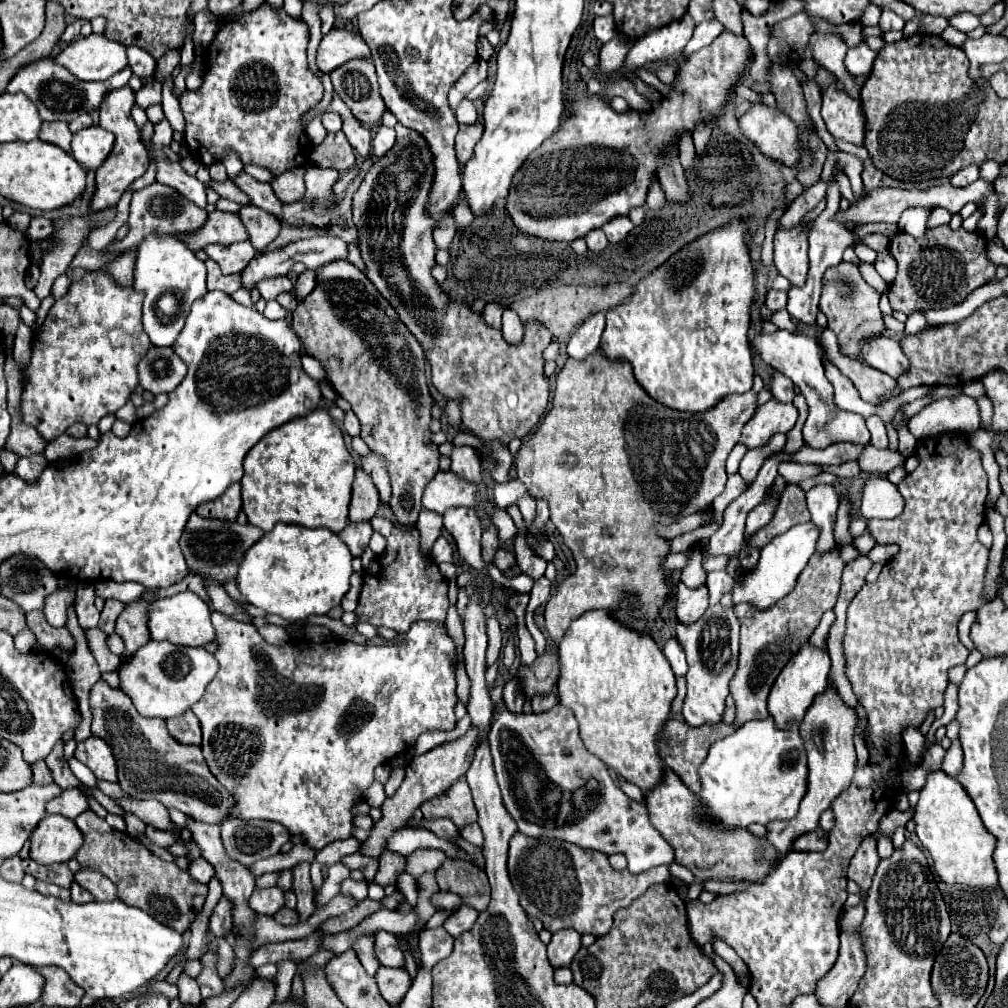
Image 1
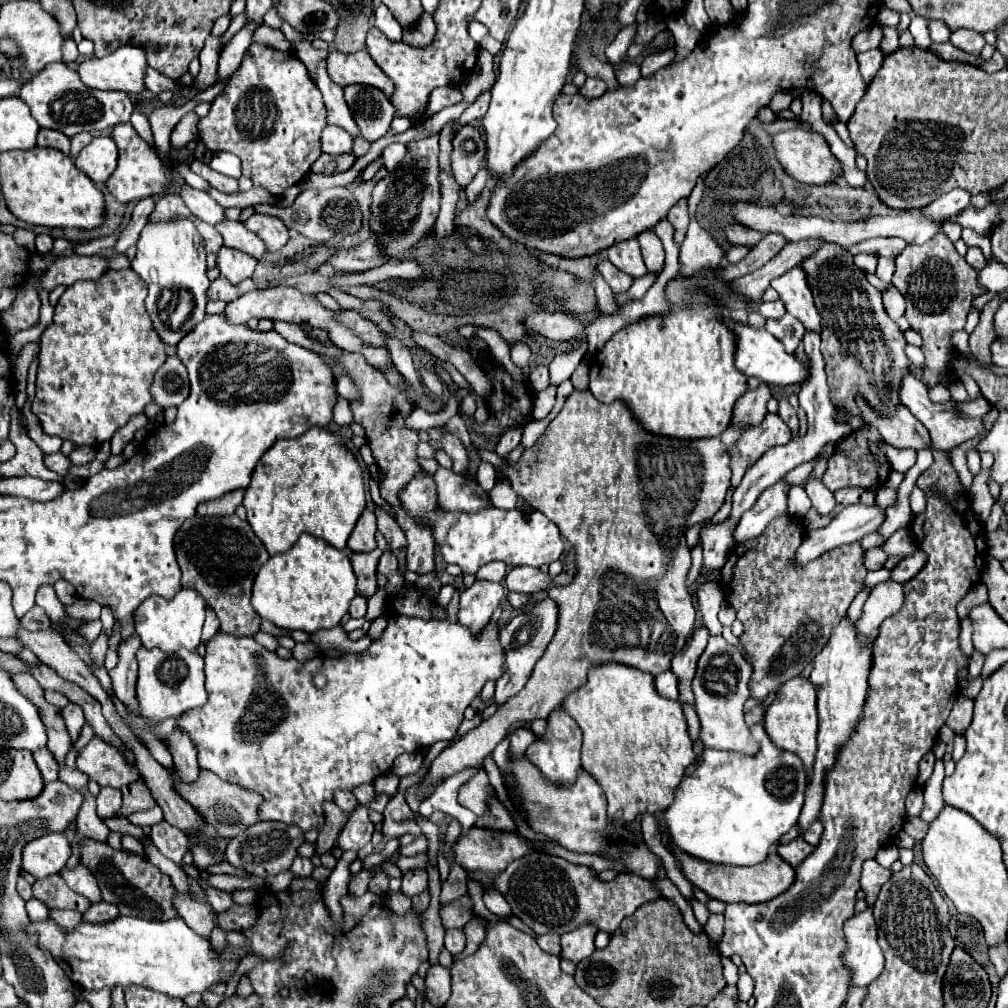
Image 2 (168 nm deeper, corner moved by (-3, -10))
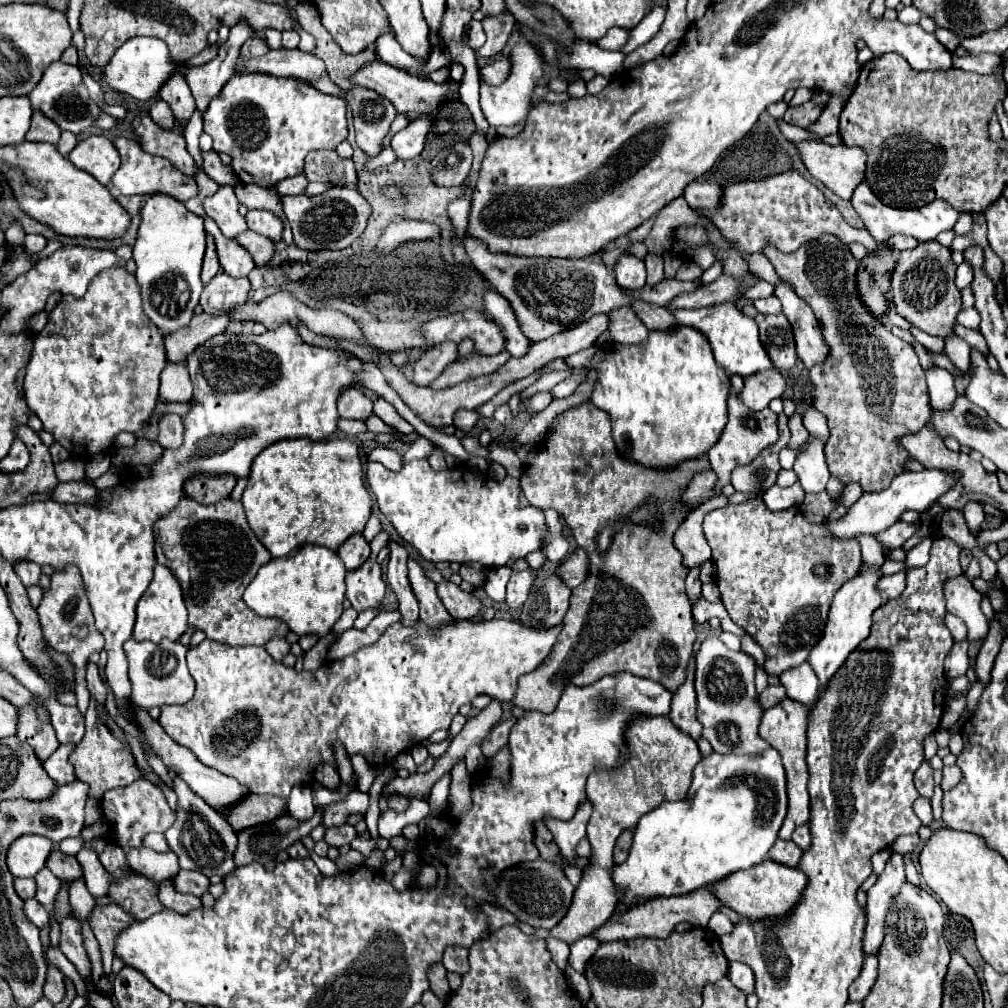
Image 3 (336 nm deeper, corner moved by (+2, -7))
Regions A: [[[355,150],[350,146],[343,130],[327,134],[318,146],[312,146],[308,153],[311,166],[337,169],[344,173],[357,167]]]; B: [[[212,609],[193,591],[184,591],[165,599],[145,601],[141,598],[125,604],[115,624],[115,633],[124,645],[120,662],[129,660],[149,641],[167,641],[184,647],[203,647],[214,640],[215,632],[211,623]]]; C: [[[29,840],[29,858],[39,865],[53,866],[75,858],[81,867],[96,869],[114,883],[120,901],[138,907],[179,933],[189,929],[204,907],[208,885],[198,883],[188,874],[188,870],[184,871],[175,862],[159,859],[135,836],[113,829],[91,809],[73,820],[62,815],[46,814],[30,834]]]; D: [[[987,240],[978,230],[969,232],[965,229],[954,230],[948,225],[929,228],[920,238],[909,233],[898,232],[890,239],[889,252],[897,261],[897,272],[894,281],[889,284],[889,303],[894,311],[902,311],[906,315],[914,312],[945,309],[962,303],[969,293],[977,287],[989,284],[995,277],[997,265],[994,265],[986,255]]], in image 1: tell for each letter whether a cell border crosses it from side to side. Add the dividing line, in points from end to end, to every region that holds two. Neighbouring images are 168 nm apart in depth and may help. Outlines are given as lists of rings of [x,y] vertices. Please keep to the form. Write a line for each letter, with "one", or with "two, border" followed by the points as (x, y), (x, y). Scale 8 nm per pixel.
A: one
B: two, border (151, 601), (146, 610), (147, 631), (151, 639)
C: two, border (73, 820), (82, 835), (82, 842), (77, 848), (75, 857)
D: one

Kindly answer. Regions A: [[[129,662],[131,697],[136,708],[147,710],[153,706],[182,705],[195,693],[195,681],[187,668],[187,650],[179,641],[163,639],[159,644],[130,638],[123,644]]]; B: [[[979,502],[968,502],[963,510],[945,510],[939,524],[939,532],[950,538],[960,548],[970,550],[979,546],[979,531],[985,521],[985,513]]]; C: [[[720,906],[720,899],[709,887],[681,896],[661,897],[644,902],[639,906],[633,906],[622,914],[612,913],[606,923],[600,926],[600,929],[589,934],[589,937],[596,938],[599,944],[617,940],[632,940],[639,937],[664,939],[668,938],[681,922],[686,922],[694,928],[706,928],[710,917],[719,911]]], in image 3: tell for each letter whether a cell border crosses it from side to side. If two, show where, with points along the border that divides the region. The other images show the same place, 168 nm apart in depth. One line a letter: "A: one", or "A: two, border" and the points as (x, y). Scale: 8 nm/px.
A: one
B: two, border (963, 510), (962, 515), (965, 522), (978, 533)
C: one

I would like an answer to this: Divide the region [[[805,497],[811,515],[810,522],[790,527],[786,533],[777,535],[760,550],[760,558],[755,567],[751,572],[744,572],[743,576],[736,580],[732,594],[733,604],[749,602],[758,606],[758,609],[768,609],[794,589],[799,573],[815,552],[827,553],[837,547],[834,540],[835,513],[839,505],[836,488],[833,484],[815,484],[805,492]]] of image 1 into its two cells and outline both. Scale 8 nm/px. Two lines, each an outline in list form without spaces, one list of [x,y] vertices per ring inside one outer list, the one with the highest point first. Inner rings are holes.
[[[815,484],[805,492],[807,509],[809,509],[812,523],[821,529],[820,538],[815,552],[827,553],[837,547],[834,540],[835,513],[839,505],[839,495],[832,485]]]
[[[812,520],[807,523],[799,523],[790,527],[786,533],[777,535],[760,550],[760,558],[751,572],[744,572],[743,576],[736,580],[733,587],[732,602],[749,602],[758,606],[758,609],[768,609],[776,601],[790,593],[798,575],[806,567],[808,560],[815,554],[815,549],[820,538],[821,529]]]

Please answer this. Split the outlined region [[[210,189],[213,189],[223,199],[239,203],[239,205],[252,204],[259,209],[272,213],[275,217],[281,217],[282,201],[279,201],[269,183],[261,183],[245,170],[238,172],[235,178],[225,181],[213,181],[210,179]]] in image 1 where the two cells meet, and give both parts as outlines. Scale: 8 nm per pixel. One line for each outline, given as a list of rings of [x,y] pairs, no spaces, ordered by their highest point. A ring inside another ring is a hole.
[[[244,169],[238,172],[232,180],[240,191],[246,193],[252,205],[272,213],[275,217],[281,217],[282,201],[279,201],[274,195],[269,183],[261,183],[251,175],[248,175],[248,173],[245,173]]]
[[[228,178],[225,181],[213,181],[213,179],[210,179],[210,189],[216,191],[221,198],[234,201],[241,206],[251,204],[246,193],[240,191],[240,189],[234,185],[231,178]]]

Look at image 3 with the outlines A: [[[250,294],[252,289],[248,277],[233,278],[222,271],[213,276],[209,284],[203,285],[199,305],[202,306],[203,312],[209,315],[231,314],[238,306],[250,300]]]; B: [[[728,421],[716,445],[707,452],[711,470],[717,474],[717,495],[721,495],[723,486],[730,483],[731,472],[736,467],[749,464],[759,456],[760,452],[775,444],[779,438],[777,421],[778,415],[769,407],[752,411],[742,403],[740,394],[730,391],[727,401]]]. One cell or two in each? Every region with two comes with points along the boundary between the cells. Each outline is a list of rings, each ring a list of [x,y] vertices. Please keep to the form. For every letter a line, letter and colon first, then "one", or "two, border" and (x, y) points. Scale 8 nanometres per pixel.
A: one
B: one

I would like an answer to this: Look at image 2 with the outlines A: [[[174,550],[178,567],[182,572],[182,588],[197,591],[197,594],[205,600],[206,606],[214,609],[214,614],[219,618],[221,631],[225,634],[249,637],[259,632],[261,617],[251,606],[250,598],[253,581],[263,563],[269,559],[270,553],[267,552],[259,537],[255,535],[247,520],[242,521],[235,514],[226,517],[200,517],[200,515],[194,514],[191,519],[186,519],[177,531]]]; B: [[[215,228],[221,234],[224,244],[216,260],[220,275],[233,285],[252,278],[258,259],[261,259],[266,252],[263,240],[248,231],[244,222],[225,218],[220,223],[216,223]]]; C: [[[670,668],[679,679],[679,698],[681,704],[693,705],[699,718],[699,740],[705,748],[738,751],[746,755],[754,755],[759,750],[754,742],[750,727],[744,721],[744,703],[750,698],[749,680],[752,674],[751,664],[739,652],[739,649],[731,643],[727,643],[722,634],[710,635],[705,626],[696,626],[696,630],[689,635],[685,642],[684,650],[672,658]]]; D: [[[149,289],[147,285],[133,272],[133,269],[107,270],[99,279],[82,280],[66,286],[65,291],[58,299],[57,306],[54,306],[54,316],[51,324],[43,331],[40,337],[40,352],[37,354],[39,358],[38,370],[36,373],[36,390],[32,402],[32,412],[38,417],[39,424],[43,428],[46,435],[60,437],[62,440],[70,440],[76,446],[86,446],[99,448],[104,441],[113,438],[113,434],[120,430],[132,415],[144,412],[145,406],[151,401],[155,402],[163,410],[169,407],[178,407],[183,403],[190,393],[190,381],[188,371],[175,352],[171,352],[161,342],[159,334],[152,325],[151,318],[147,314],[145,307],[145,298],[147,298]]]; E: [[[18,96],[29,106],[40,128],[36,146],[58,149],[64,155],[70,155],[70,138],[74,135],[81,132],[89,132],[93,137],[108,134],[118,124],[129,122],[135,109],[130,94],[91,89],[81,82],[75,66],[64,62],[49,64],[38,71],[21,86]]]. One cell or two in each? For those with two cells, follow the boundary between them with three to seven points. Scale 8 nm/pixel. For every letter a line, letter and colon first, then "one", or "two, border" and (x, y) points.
A: one
B: two, border (223, 246), (237, 248), (257, 259)
C: two, border (710, 635), (696, 661), (695, 674), (691, 681), (693, 704)
D: two, border (169, 352), (154, 372), (149, 388), (152, 400)
E: two, border (40, 128), (56, 129), (70, 137)

